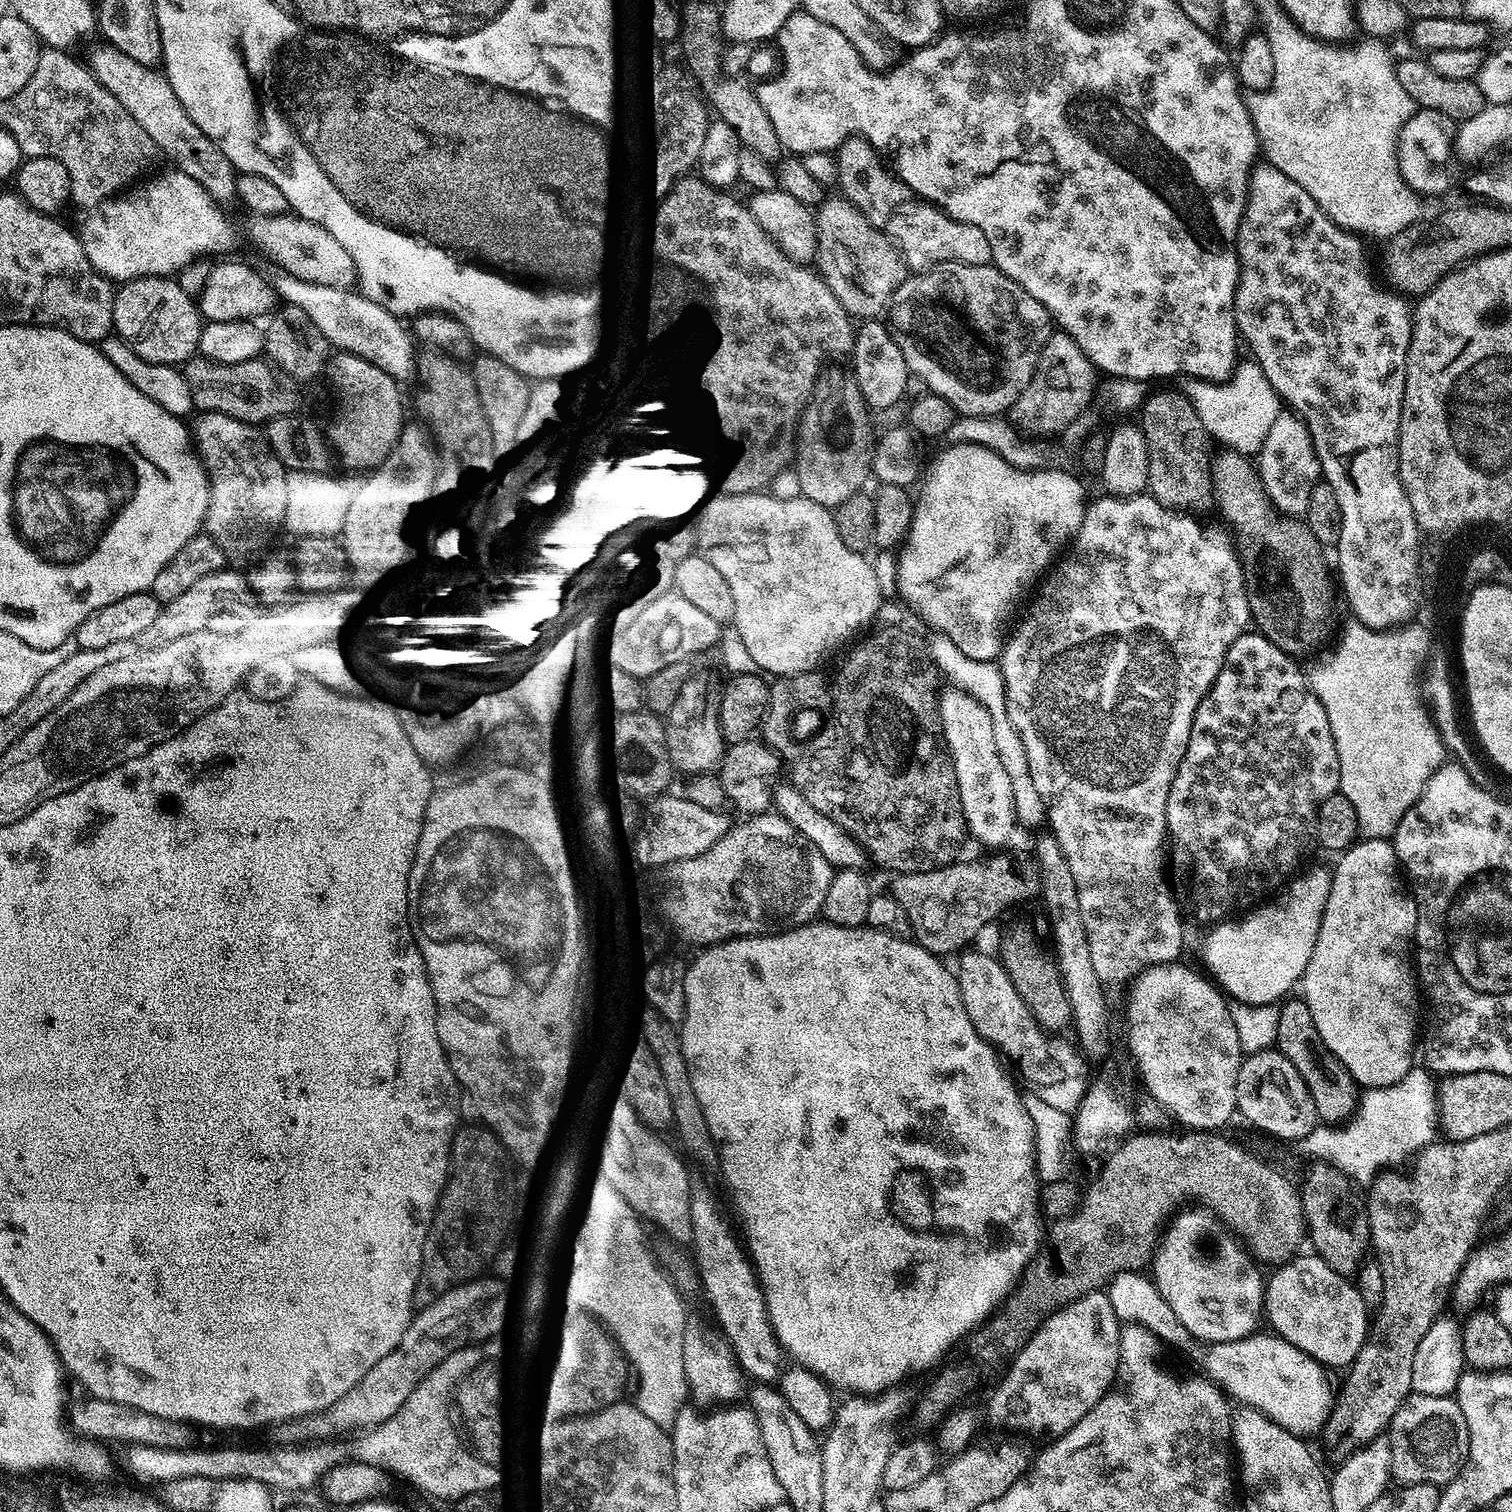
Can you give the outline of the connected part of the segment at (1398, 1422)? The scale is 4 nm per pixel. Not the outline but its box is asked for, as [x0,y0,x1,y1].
[1386,1394,1468,1486]

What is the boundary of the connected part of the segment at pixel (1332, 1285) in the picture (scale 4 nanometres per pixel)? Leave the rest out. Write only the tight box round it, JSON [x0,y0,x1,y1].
[1263,1255,1370,1369]

